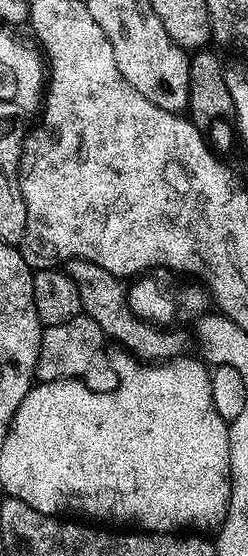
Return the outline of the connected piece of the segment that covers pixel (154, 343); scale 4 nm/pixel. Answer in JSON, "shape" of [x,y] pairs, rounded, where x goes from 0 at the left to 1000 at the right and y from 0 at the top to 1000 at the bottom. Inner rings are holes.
{"shape":[[[282,466],[266,486],[290,504],[315,513],[331,534],[331,561],[355,567],[411,592],[440,612],[488,617],[516,633],[573,649],[673,649],[714,644],[742,624],[742,610],[726,603],[690,603],[685,594],[617,586],[540,567],[512,541],[516,518],[504,504],[460,491],[427,491],[411,477],[379,477],[379,469],[343,466]]]}

